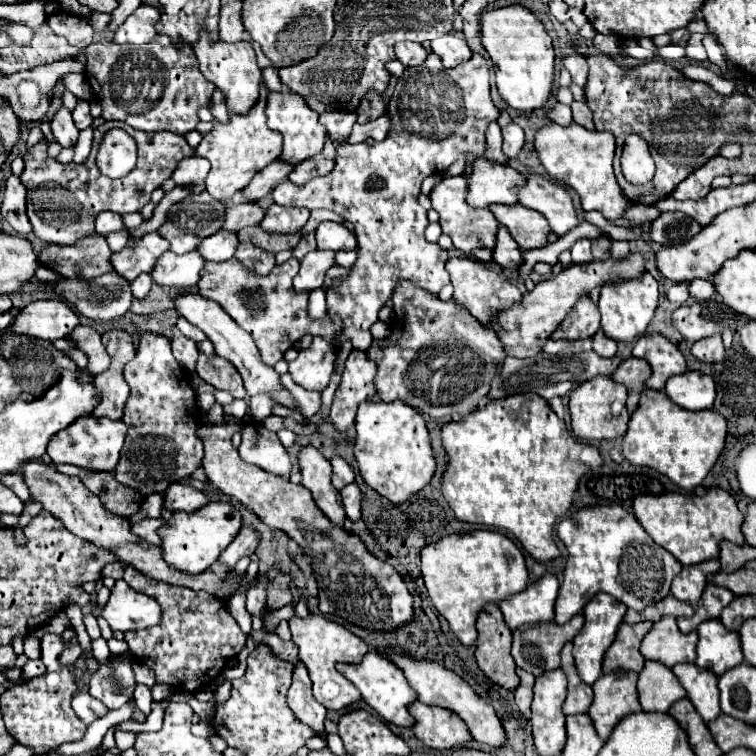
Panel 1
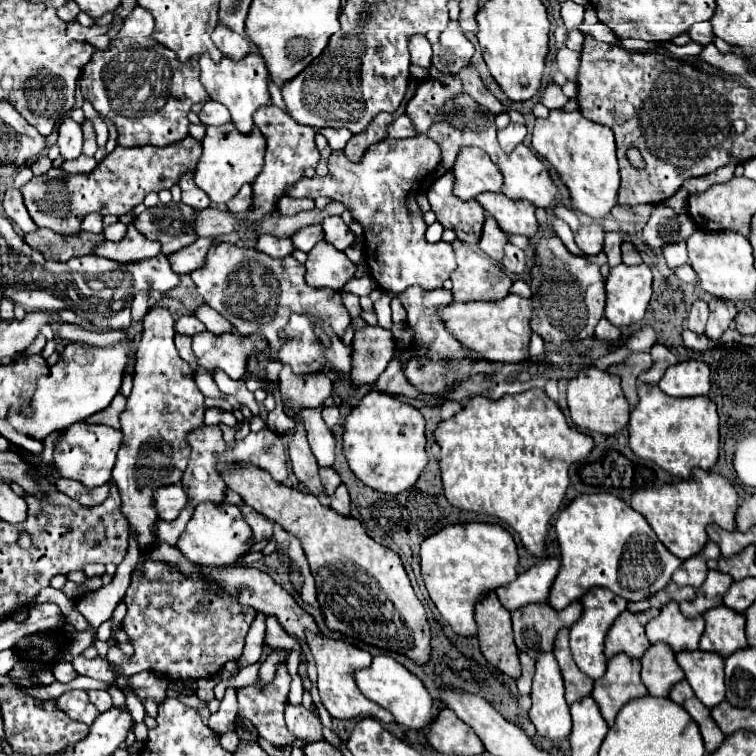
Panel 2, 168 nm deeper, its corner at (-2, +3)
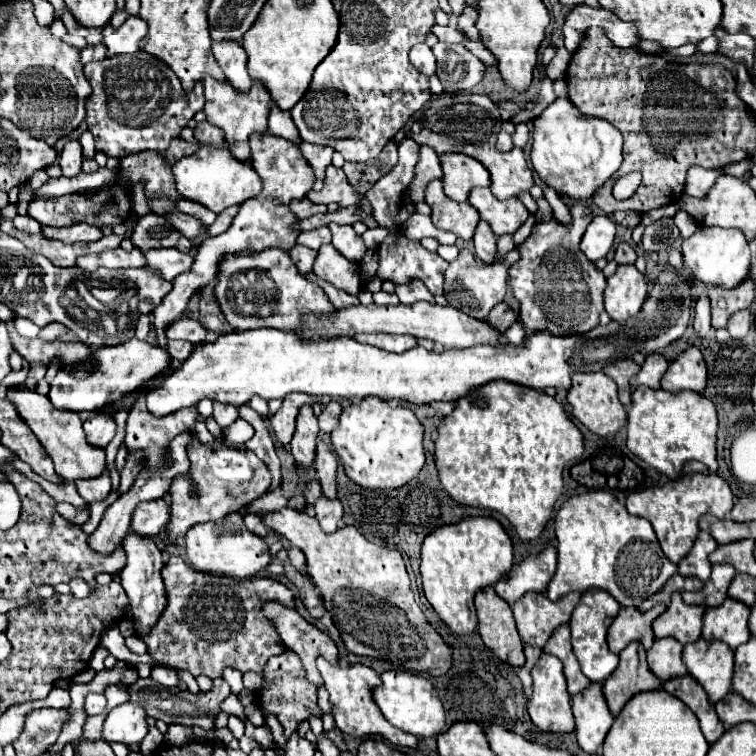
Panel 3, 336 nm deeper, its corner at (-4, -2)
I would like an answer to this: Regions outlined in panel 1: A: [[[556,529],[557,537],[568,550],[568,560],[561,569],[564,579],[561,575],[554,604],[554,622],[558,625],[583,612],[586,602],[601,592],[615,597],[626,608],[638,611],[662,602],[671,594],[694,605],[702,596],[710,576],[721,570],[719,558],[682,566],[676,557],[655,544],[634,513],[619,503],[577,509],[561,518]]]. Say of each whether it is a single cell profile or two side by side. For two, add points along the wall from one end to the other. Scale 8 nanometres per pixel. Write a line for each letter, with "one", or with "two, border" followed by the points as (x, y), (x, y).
A: two, border (682, 566), (672, 578), (670, 583), (671, 593)

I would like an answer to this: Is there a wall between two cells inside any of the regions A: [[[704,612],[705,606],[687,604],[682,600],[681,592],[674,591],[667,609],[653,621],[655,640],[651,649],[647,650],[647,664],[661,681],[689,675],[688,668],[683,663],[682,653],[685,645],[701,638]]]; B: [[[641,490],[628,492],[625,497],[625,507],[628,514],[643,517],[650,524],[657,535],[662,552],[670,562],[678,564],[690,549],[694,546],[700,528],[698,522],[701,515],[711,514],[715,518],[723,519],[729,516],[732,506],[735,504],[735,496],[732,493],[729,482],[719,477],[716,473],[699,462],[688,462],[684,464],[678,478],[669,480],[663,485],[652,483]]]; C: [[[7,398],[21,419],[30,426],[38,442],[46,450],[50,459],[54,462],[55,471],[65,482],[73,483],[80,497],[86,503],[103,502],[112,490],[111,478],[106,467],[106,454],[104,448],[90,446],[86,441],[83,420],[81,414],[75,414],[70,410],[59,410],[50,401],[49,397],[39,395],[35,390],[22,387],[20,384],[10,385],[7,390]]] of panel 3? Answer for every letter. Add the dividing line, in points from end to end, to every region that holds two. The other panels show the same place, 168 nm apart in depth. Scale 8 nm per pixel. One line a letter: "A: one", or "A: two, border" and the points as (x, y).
A: two, border (655, 638), (670, 636), (676, 638), (684, 645)
B: one
C: two, border (106, 471), (93, 478), (80, 478), (75, 483)

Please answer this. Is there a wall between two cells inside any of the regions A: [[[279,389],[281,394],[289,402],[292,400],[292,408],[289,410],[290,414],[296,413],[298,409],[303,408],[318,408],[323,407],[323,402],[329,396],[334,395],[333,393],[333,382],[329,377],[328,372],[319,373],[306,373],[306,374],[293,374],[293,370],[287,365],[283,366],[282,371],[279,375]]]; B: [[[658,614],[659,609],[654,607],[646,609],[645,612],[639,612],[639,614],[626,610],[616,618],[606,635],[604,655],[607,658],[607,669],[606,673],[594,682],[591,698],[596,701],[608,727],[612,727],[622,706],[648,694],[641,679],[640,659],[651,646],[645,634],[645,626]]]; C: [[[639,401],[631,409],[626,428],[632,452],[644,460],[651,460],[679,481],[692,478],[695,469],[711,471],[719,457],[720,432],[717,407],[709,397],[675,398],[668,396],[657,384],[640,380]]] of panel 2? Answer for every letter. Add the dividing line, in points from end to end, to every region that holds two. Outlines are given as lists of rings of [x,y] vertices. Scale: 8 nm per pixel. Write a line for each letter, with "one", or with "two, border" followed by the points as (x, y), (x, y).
A: one
B: two, border (607, 659), (618, 653), (626, 653), (639, 661)
C: one

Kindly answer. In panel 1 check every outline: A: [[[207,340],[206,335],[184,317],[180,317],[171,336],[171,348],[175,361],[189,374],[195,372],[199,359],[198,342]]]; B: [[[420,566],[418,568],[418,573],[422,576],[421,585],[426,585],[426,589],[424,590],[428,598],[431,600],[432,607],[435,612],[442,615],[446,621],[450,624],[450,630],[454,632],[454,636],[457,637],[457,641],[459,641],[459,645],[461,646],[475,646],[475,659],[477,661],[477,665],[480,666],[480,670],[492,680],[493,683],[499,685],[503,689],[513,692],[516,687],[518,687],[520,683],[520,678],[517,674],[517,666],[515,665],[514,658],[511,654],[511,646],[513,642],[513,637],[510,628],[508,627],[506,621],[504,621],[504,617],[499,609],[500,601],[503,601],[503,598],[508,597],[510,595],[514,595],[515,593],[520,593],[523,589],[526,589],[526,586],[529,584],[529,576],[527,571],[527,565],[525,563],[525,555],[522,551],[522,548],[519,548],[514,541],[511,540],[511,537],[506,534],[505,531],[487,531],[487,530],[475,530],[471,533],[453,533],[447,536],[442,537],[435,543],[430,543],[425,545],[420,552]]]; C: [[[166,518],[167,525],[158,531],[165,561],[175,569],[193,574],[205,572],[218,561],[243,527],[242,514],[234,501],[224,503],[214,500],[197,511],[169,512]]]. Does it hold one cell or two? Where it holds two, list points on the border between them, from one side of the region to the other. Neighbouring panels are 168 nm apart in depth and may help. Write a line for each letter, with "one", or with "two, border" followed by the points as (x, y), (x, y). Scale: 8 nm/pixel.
A: two, border (175, 327), (186, 336), (197, 343)
B: two, border (498, 604), (488, 601), (478, 611), (474, 623), (477, 632), (475, 645)
C: one

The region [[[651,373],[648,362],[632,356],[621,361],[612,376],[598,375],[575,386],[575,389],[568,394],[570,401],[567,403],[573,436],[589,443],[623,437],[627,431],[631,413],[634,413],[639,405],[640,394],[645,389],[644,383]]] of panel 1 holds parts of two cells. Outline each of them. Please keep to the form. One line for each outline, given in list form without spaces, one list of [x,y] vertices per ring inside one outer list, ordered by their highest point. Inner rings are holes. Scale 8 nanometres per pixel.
[[[629,357],[620,362],[612,373],[612,380],[621,383],[627,389],[627,410],[634,413],[639,405],[640,394],[645,389],[645,381],[651,376],[650,364],[642,358]]]
[[[598,375],[589,381],[575,386],[569,392],[569,403],[572,434],[584,442],[596,443],[599,440],[614,440],[623,437],[628,428],[631,414],[627,410],[627,389],[625,385],[616,383],[611,376]]]

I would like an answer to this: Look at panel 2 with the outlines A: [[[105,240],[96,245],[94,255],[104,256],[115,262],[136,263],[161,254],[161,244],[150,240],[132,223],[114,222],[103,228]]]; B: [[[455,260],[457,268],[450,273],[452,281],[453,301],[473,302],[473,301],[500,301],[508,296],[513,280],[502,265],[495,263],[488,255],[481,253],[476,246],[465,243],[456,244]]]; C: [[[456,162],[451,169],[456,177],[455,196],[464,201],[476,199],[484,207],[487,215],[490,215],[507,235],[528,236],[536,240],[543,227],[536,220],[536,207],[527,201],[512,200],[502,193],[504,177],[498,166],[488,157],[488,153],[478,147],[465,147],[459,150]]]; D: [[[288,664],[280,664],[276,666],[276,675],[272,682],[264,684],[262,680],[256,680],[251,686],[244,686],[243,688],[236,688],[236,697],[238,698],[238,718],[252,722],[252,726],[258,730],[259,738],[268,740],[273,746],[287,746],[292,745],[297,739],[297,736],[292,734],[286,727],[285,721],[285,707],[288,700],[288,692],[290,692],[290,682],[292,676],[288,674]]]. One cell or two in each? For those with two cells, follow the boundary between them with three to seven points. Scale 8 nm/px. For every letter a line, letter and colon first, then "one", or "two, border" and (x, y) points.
A: two, border (127, 226), (125, 233), (117, 241), (105, 240)
B: one
C: two, border (501, 193), (483, 191), (474, 198)
D: one

